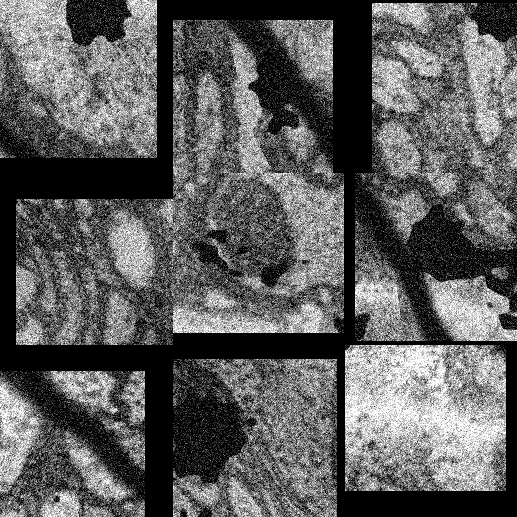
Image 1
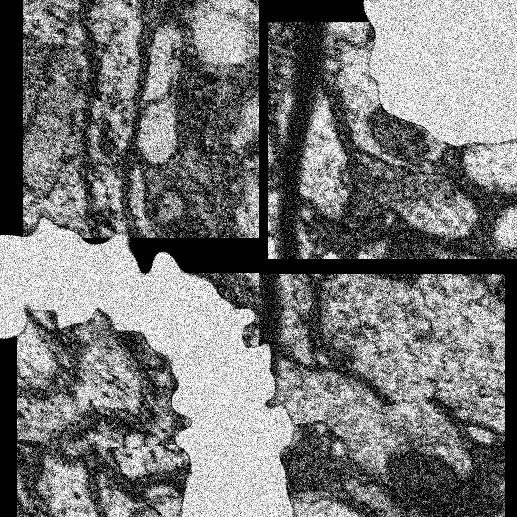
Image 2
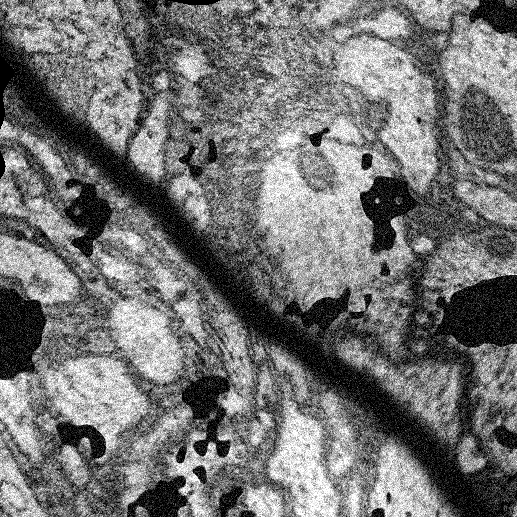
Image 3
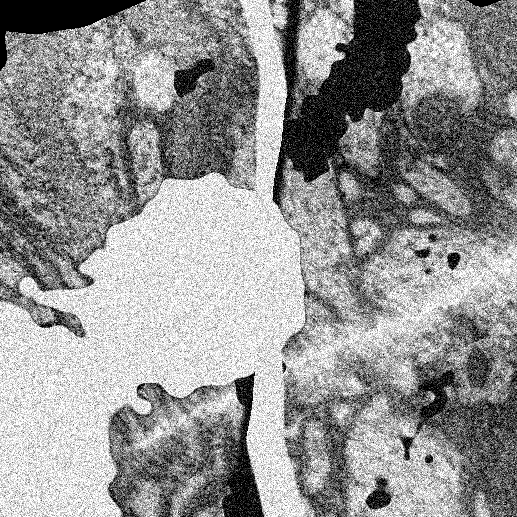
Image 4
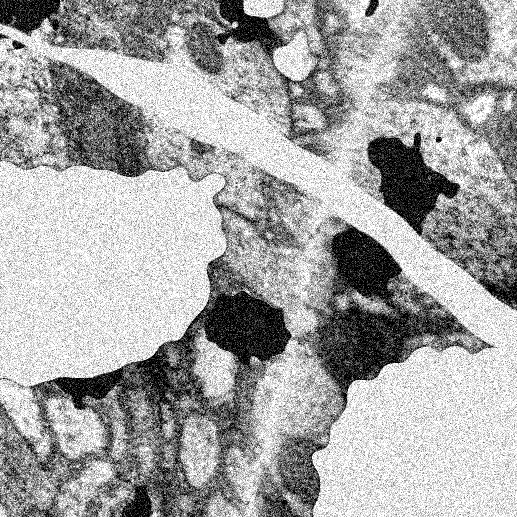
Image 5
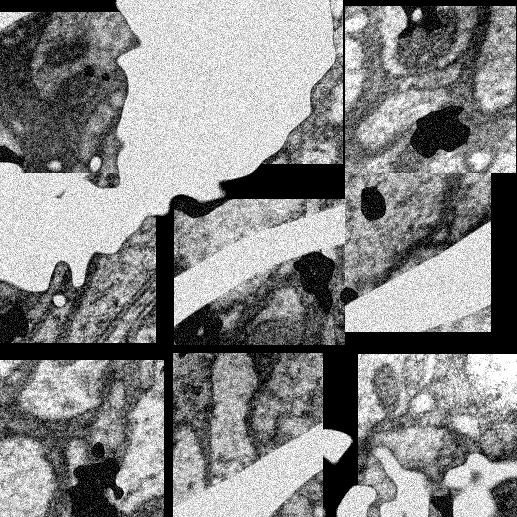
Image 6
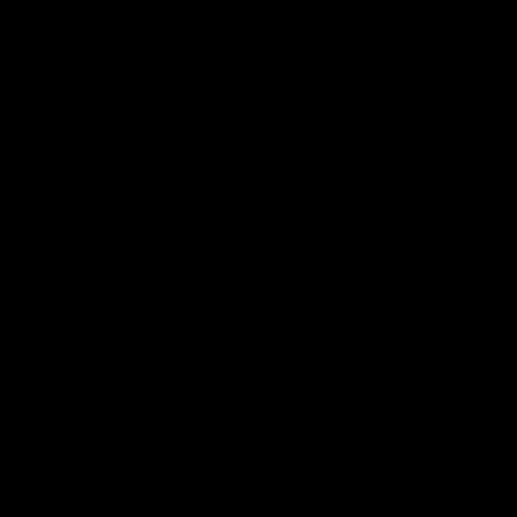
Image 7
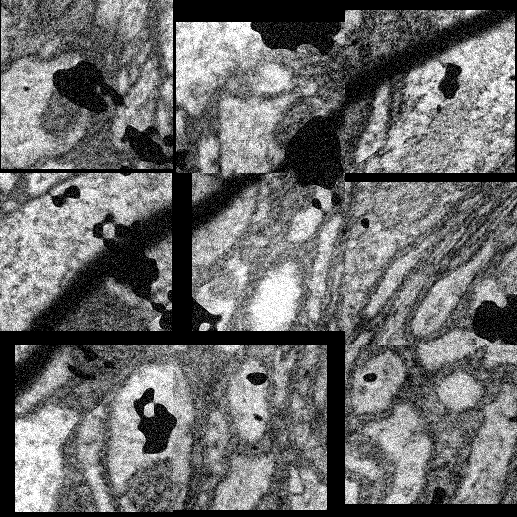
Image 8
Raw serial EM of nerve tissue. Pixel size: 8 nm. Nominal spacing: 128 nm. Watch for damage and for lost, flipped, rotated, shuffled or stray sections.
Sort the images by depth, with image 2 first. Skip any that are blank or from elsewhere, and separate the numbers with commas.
2, 6, 3, 4, 8, 5, 1

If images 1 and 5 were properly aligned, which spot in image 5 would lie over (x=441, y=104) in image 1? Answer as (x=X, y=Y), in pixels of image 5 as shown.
(x=2, y=462)

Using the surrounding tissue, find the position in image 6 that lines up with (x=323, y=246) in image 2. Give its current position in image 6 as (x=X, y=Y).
(x=480, y=154)

